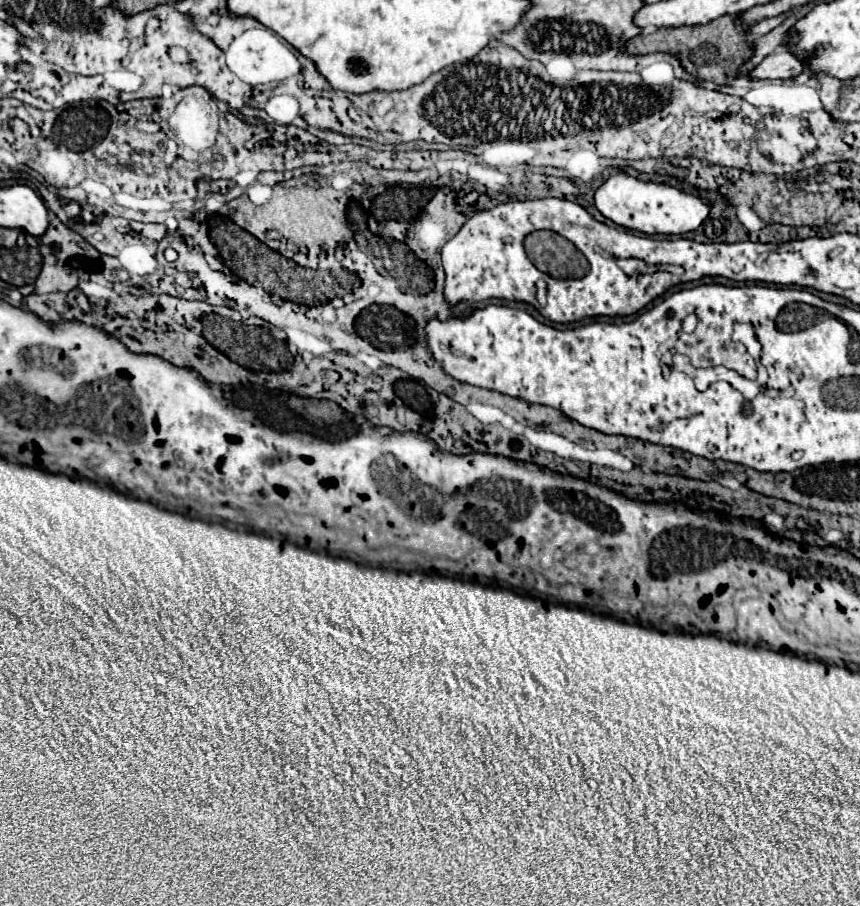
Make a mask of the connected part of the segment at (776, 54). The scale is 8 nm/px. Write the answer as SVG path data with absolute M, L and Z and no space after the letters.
M777 47L757 67L749 71L751 79L791 79L805 71L801 59L789 53L789 47Z

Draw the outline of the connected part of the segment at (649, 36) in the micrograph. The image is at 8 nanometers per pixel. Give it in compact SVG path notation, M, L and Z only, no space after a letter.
M723 15L707 25L701 27L677 27L677 29L661 29L661 31L653 31L653 33L641 33L633 39L629 39L623 47L623 53L629 55L649 55L649 53L669 53L673 57L679 59L681 67L701 79L701 81L713 81L717 85L725 85L729 81L735 79L735 73L739 69L739 65L751 55L751 49L745 41L745 27L735 23L735 17L731 15Z

